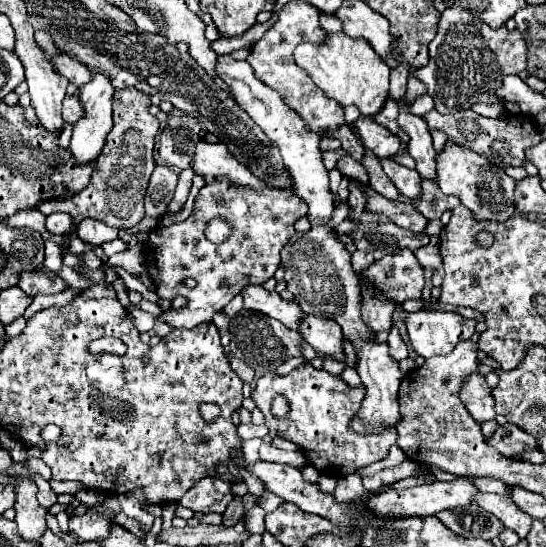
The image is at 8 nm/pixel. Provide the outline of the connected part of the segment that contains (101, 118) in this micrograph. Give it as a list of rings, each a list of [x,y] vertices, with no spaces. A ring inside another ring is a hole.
[[[93,73],[93,79],[79,87],[81,103],[85,107],[85,119],[75,123],[69,149],[79,163],[87,163],[99,157],[105,137],[111,131],[111,99],[115,87],[103,73]]]

